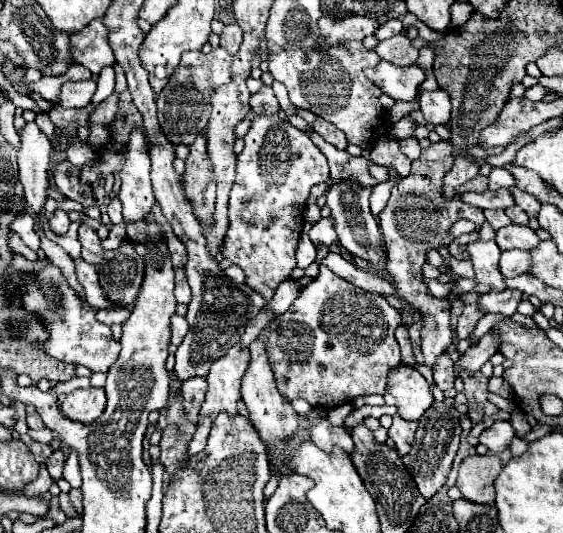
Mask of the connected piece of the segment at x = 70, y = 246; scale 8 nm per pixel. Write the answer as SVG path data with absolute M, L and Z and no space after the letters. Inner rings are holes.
M47 220L42 224L46 237L57 243L57 245L61 245L61 247L71 255L71 257L79 257L79 253L81 253L81 245L79 245L79 241L77 241L77 227L79 227L79 221L73 221L69 233L59 237L59 235L56 235L50 230Z

